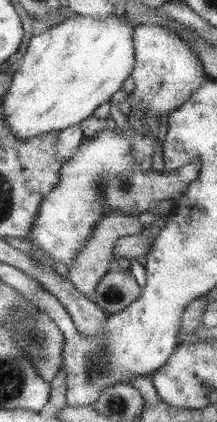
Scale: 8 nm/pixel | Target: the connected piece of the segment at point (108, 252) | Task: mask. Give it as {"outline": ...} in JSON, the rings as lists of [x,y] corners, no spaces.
{"outline":[[[113,210],[108,217],[102,219],[93,240],[85,247],[85,250],[82,250],[72,267],[66,267],[60,264],[60,262],[58,264],[54,263],[56,274],[62,276],[62,278],[68,277],[81,294],[88,298],[94,298],[98,286],[101,284],[102,277],[115,269],[115,247],[118,245],[118,242],[123,237],[143,233],[144,230],[144,224],[140,222],[140,218],[134,215],[126,215],[122,211]]]}

